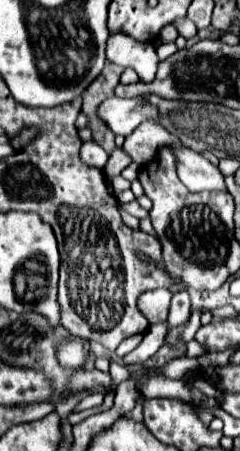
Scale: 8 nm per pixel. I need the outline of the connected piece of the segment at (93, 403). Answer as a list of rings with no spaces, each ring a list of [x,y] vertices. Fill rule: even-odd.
[[[95,392],[86,396],[74,409],[73,412],[80,412],[85,409],[97,407],[102,404],[104,398],[103,392]]]

